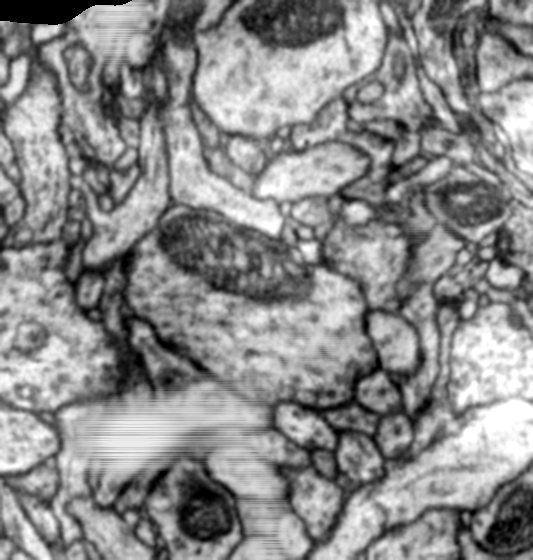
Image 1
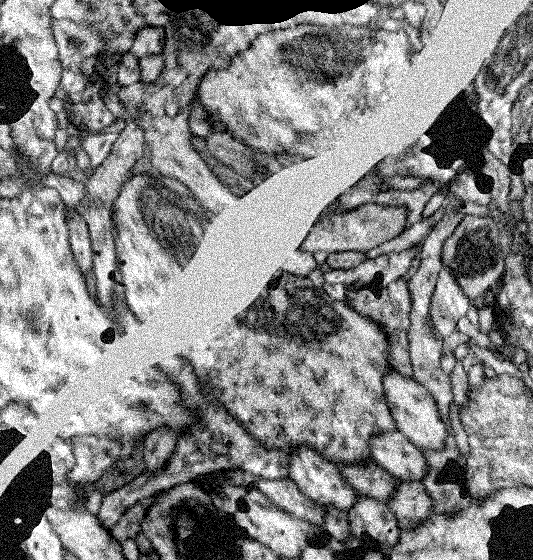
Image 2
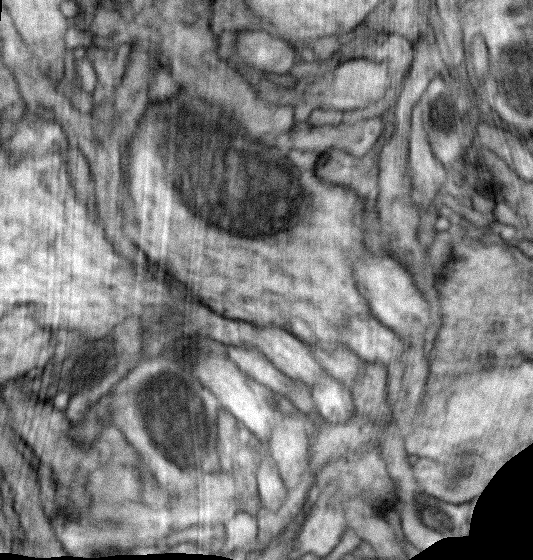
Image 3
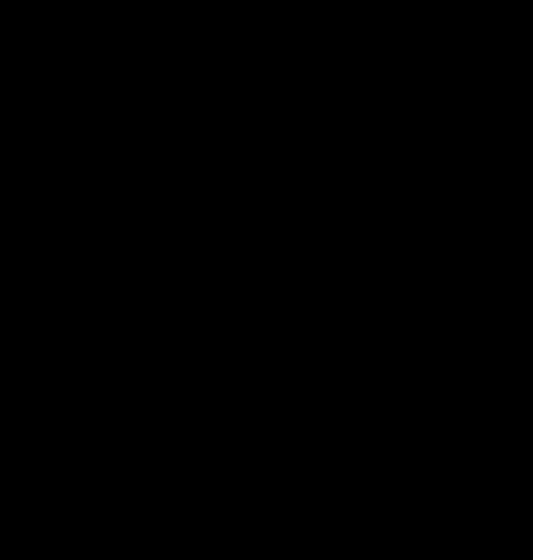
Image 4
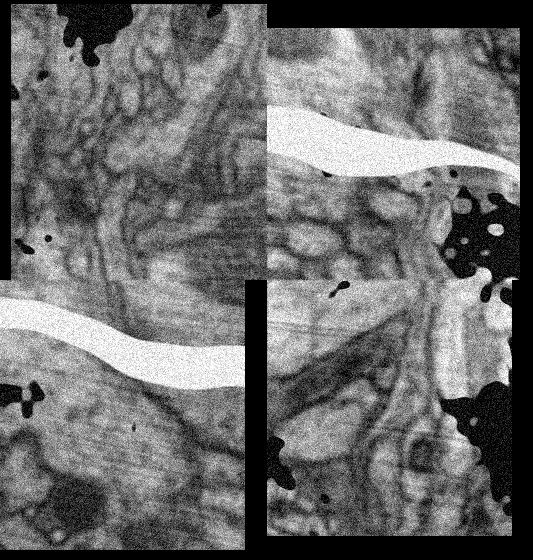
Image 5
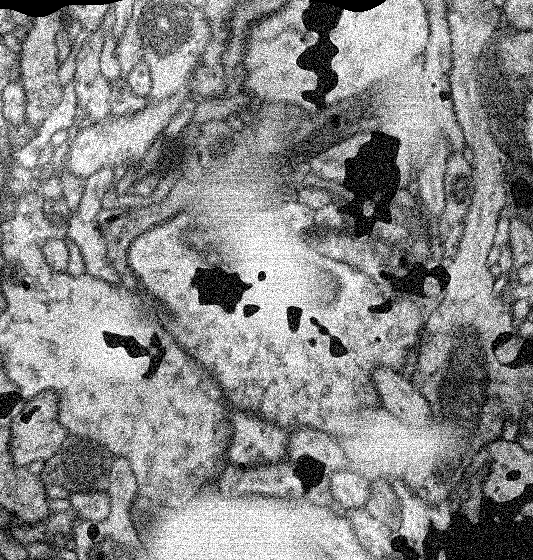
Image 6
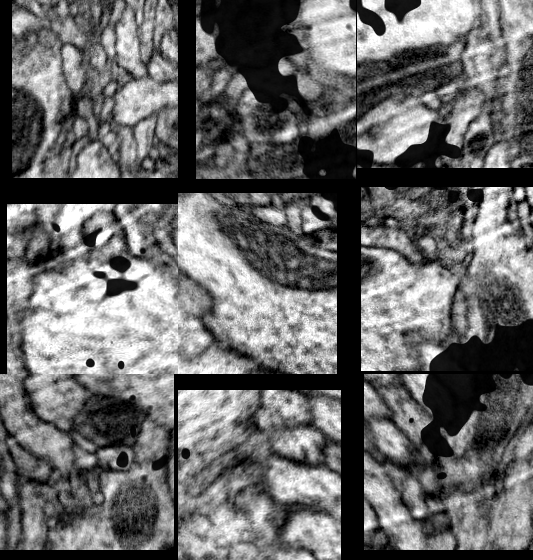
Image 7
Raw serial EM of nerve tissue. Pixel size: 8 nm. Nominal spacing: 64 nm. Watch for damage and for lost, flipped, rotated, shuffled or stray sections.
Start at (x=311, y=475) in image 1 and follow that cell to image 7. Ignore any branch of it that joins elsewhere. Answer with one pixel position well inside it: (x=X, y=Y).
(x=332, y=541)

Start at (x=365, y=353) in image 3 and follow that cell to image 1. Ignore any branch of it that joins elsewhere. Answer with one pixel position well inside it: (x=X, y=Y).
(x=375, y=391)

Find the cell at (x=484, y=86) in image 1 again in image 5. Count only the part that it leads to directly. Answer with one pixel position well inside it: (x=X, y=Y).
(x=507, y=312)

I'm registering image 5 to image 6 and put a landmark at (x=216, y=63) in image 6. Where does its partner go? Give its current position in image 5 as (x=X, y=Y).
(x=247, y=65)

